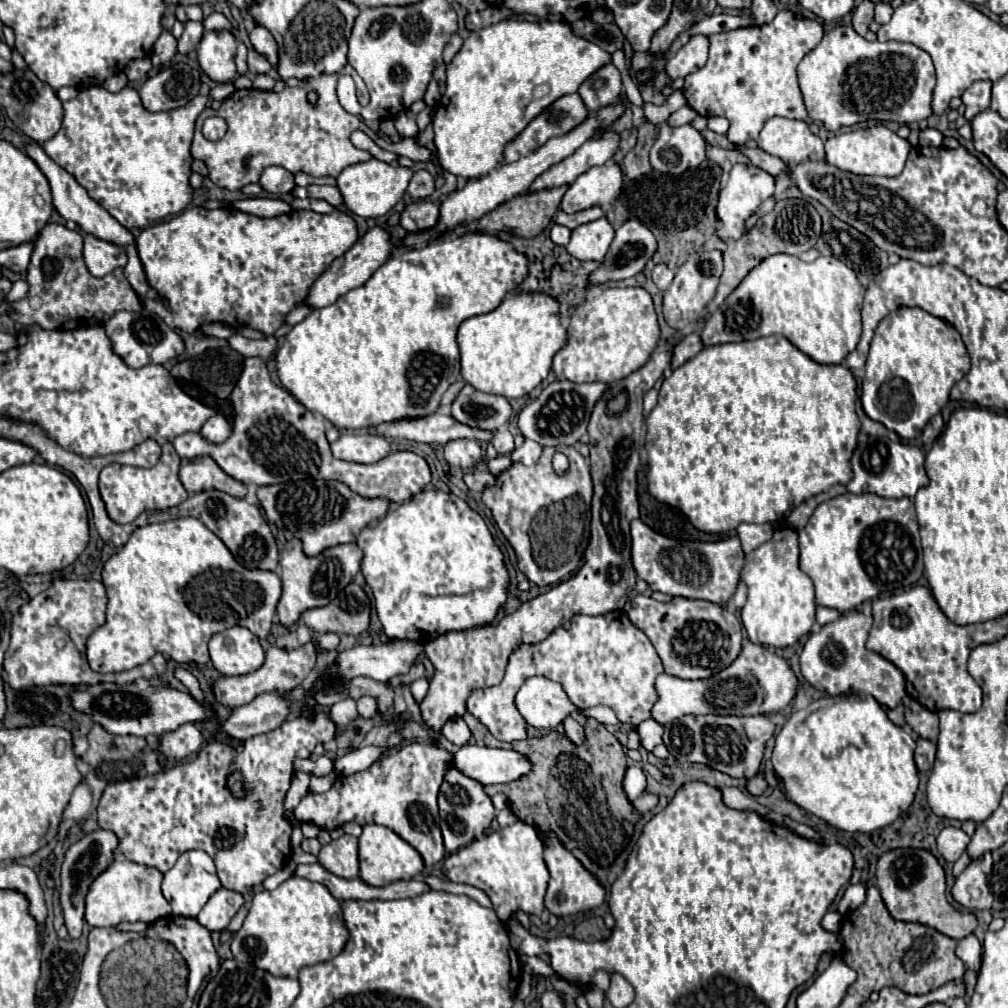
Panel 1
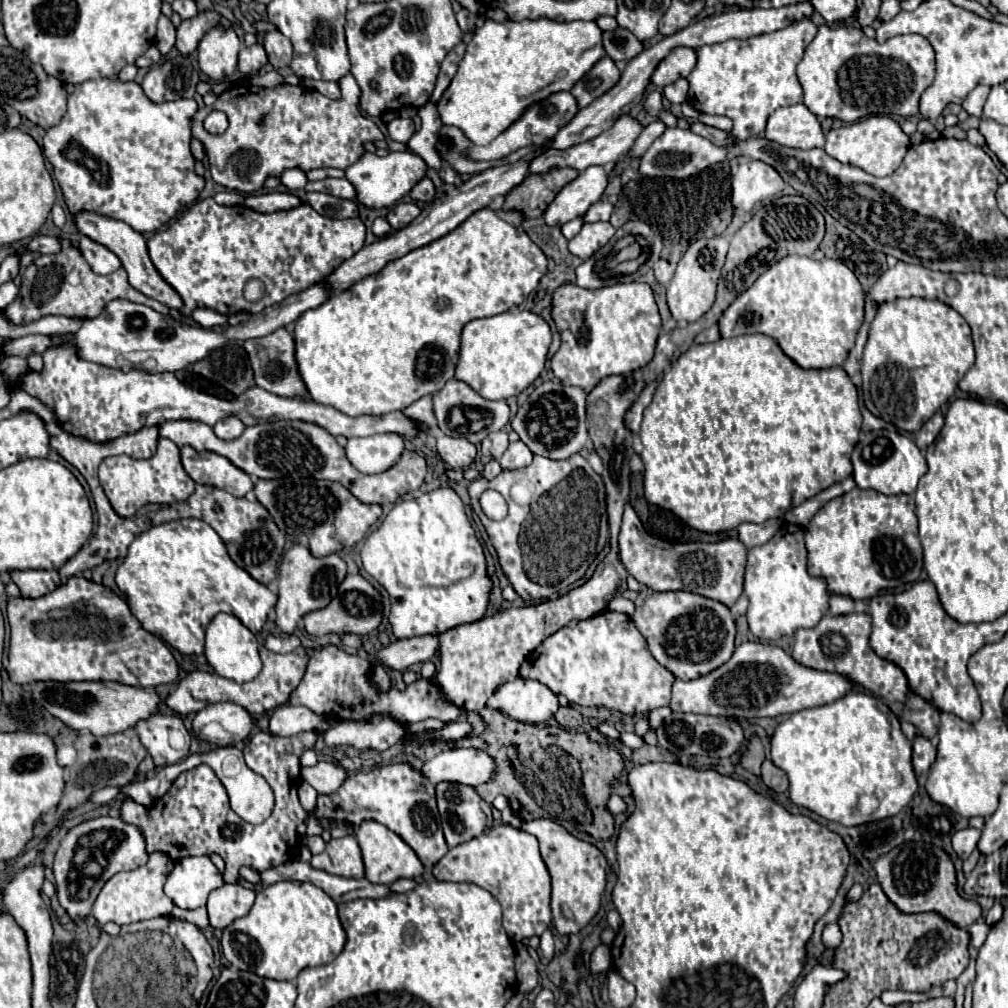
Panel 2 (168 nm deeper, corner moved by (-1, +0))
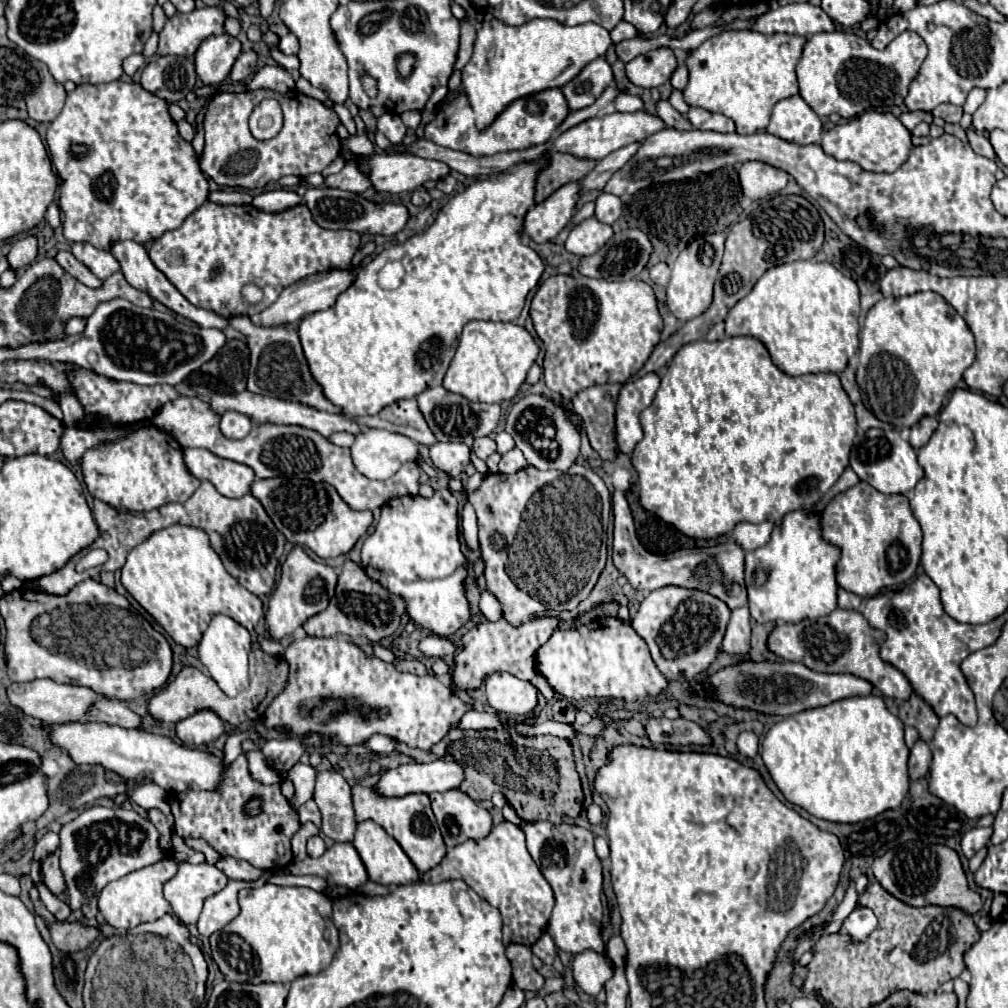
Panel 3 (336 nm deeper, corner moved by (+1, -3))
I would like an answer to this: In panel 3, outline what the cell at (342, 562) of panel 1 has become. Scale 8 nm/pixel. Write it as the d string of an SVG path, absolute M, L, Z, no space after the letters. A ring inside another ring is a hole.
M295 546L281 566L281 580L269 598L269 608L265 614L269 634L273 640L281 640L287 634L293 634L307 618L323 612L335 594L337 574L331 566L315 562L301 546Z

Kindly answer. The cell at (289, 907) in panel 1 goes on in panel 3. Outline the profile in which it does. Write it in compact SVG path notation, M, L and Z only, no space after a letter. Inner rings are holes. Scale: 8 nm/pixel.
M263 884L261 888L239 890L239 904L241 904L239 916L233 918L223 930L209 936L211 956L217 962L225 980L249 982L249 984L261 984L261 982L289 984L297 976L319 974L331 964L333 954L339 948L339 938L337 938L337 928L331 920L331 898L329 896L315 892L311 888L289 888L289 886Z

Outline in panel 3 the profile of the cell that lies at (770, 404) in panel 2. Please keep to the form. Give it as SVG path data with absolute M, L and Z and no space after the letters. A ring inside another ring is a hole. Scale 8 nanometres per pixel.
M733 336L717 342L697 340L691 344L685 344L673 358L671 364L667 364L667 372L661 378L661 386L655 394L655 400L649 408L641 412L641 428L643 428L643 440L635 446L631 462L639 476L639 500L641 506L647 512L653 512L663 522L673 524L681 534L689 538L717 538L727 532L731 532L739 522L773 522L777 524L785 514L799 510L799 508L811 508L815 502L819 502L825 492L839 480L841 472L849 464L849 452L853 446L857 420L855 420L855 408L845 394L839 376L837 374L805 374L805 376L789 376L781 372L769 358L767 348L751 336Z

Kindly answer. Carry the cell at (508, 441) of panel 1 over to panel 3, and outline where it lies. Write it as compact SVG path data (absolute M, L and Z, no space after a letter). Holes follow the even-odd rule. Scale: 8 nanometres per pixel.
M477 438L475 442L473 442L473 448L471 448L471 452L477 456L477 458L481 458L481 460L487 460L487 456L491 456L493 452L495 452L495 442L491 440L491 438Z

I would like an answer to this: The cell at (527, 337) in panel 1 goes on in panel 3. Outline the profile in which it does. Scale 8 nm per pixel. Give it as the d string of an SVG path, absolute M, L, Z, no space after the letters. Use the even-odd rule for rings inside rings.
M473 320L463 328L457 352L455 352L455 356L449 364L449 370L443 378L443 388L447 388L449 392L455 392L455 394L461 394L471 402L487 402L487 404L497 402L497 404L501 404L503 400L511 400L519 392L519 386L525 382L527 370L535 362L537 354L539 354L539 346L535 344L531 334L523 326L515 326L511 322Z

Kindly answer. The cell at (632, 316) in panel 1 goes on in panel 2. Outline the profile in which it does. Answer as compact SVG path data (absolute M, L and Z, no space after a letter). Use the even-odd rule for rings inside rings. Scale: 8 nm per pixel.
M619 283L595 291L563 285L553 295L553 317L561 331L561 347L551 359L551 369L563 385L577 385L587 393L609 375L647 365L661 331L661 317L647 283Z

